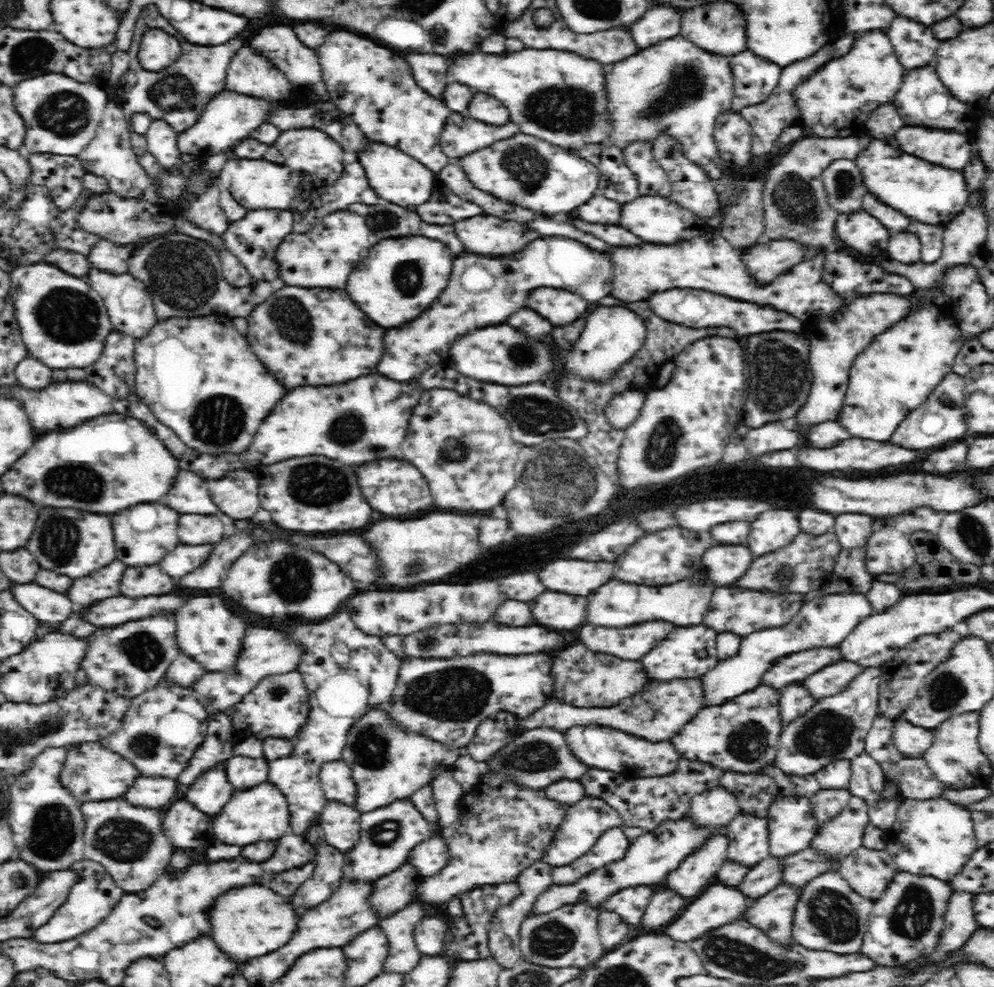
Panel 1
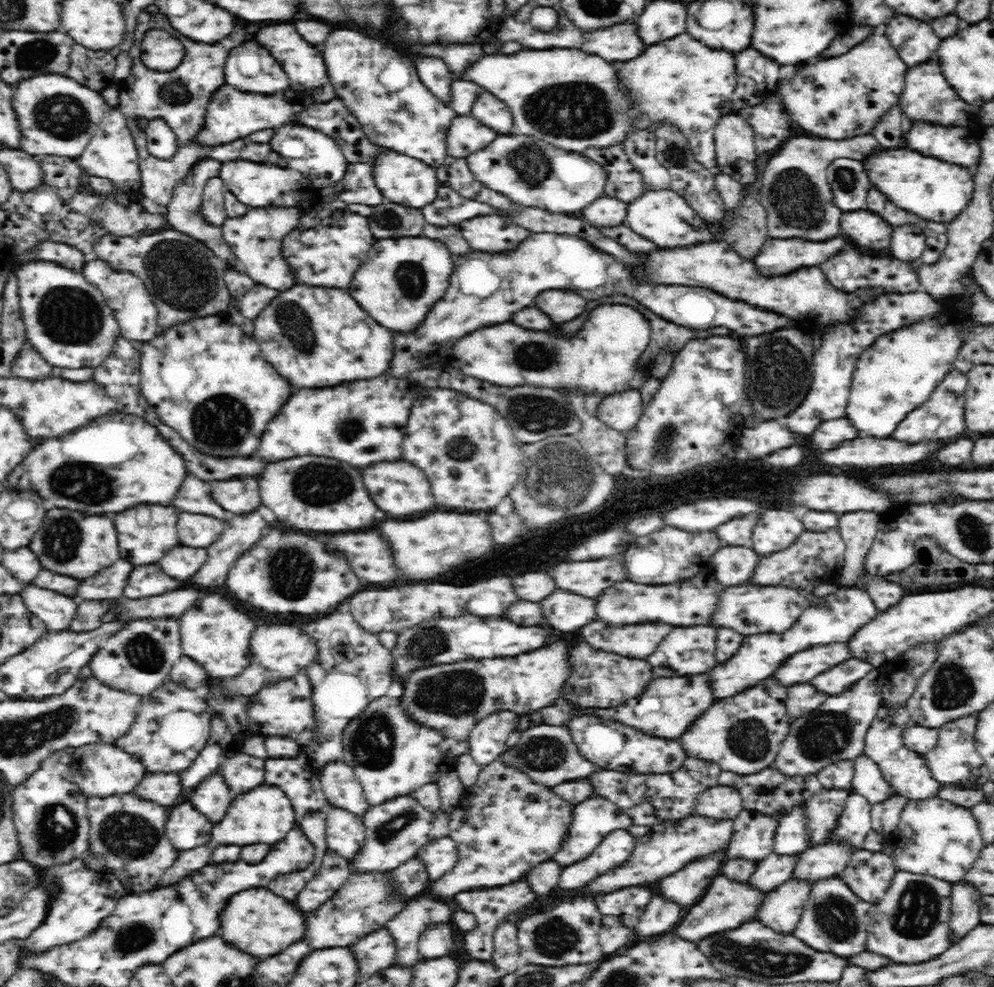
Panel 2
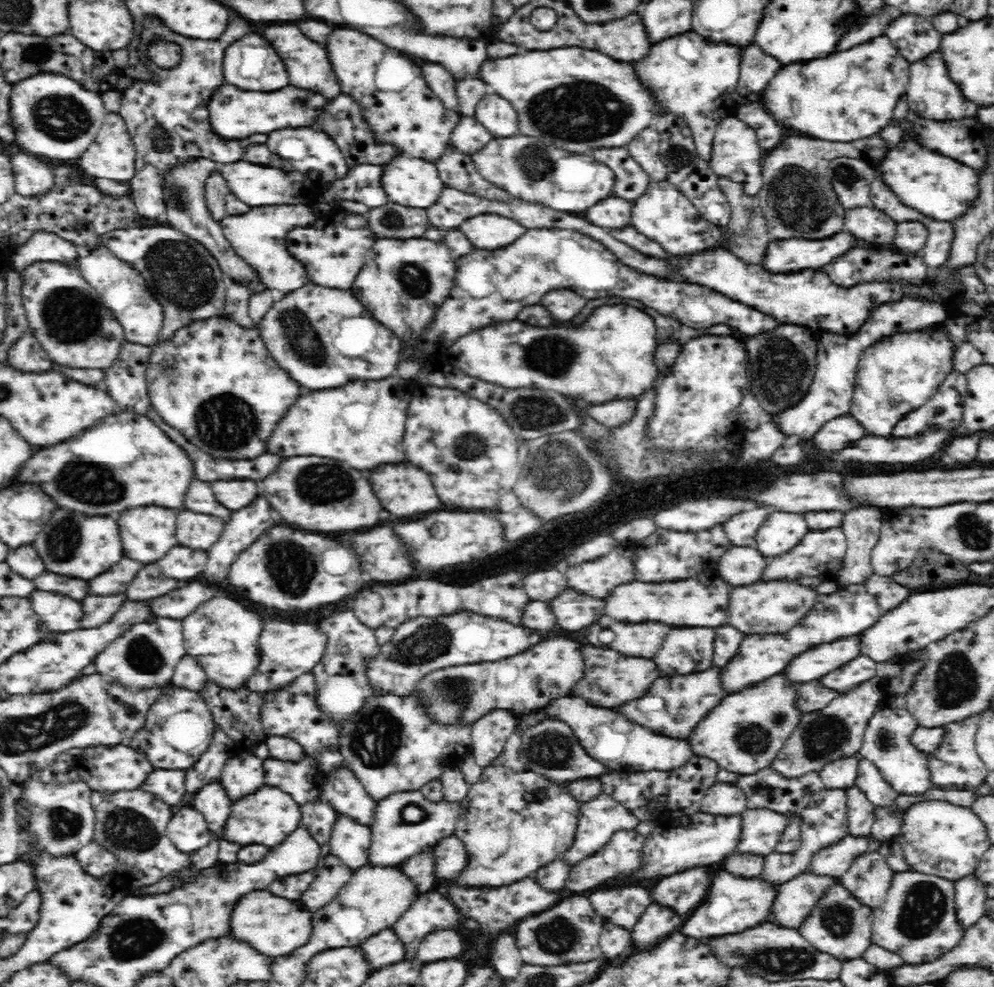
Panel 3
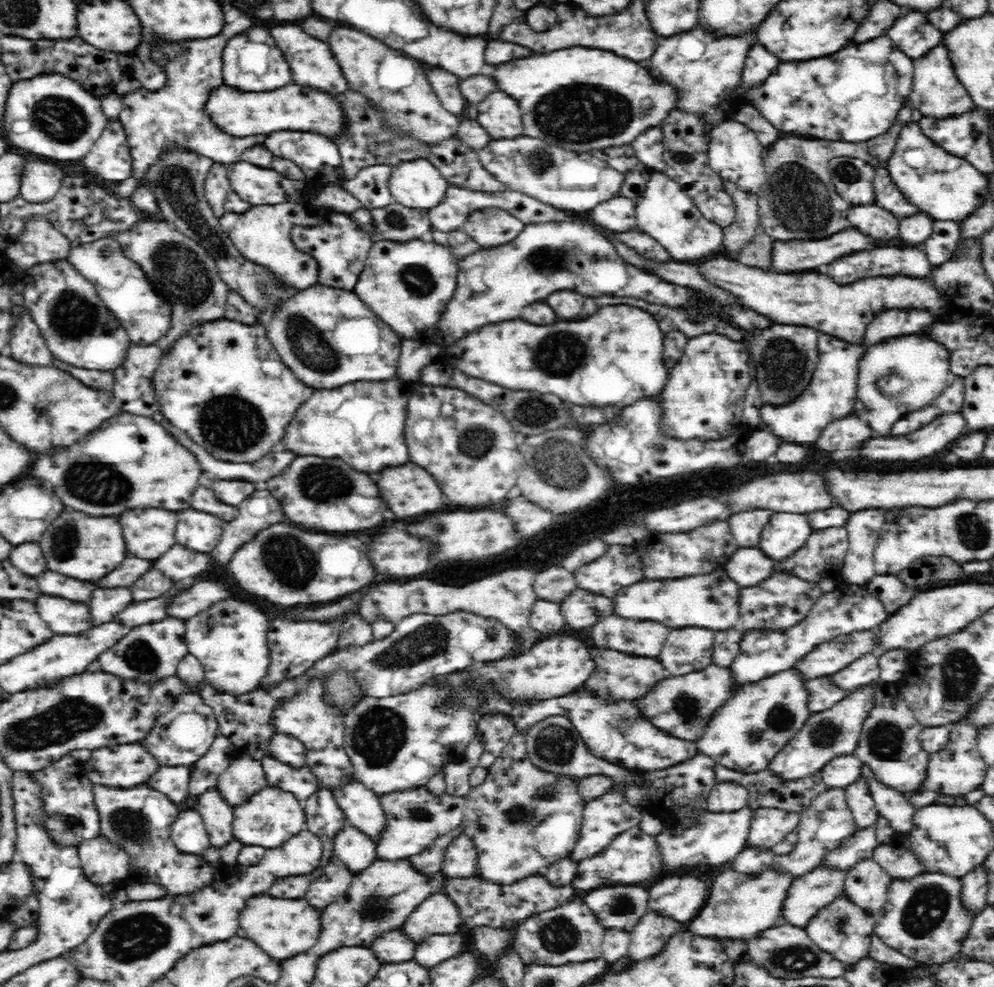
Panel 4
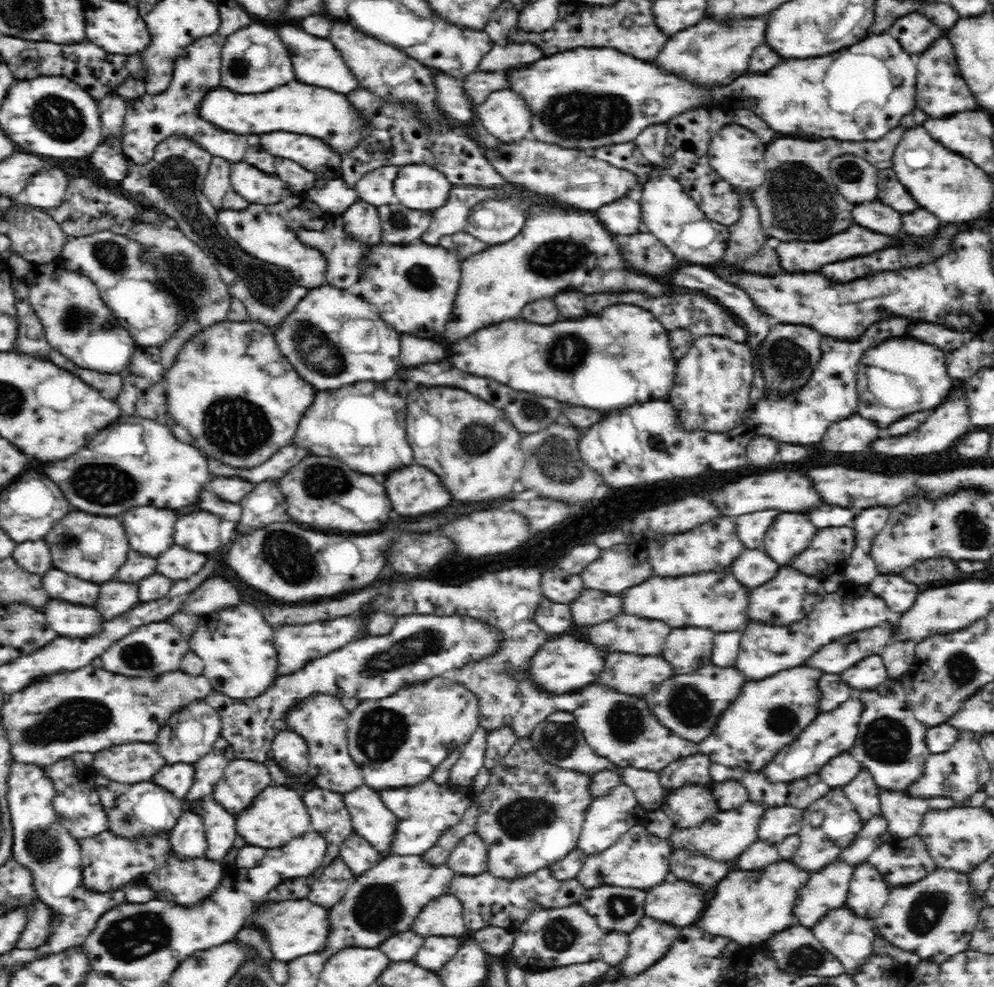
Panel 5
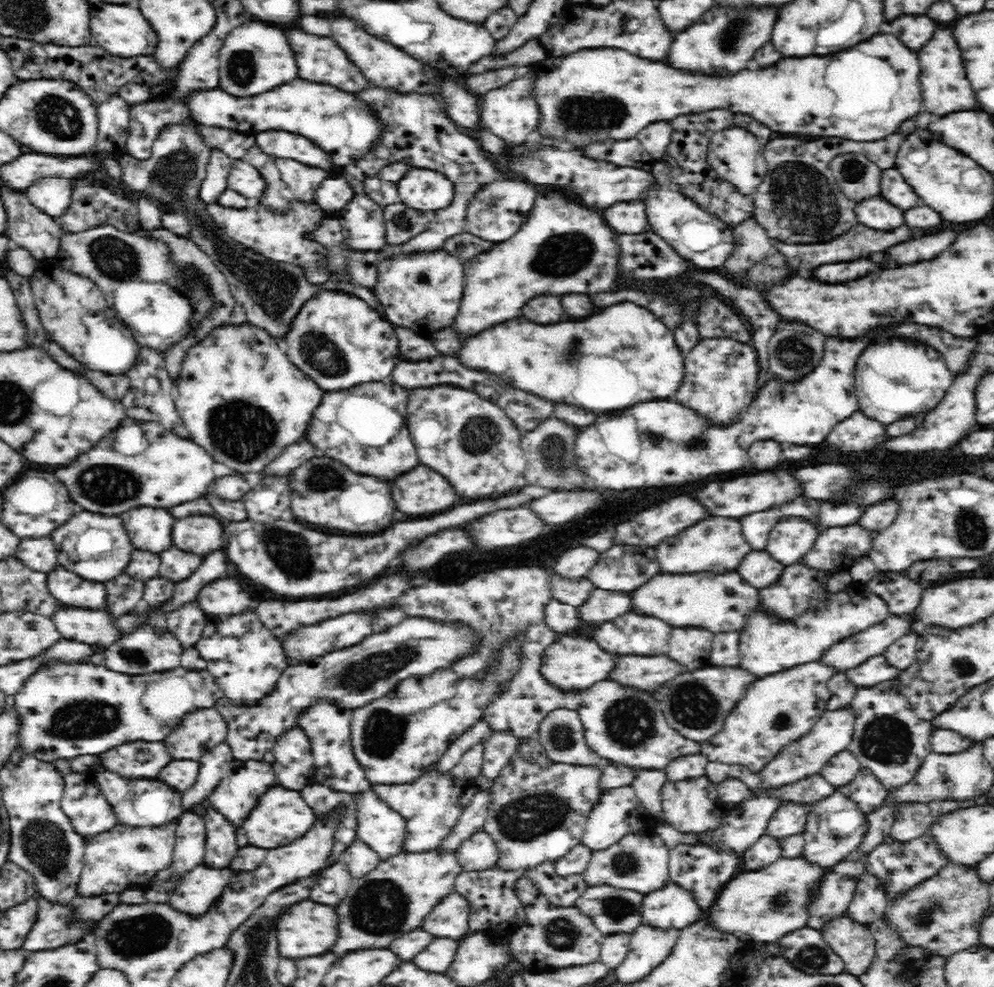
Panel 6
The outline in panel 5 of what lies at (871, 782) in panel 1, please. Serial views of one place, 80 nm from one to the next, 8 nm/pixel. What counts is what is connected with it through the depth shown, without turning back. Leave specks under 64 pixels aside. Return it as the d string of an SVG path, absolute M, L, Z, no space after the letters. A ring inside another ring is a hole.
M886 791L881 793L881 813L889 823L888 832L895 839L910 839L919 836L925 817L931 811L946 811L954 806L963 807L963 802L950 798L910 798L903 792Z

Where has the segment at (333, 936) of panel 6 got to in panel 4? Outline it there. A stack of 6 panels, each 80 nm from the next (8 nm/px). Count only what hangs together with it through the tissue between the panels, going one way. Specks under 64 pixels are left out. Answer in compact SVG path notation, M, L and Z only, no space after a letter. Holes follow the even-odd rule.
M252 898L248 902L246 914L242 914L241 929L246 928L246 938L258 944L277 961L294 958L296 954L314 948L322 934L322 910L310 906L304 898L300 900L280 900L280 898Z

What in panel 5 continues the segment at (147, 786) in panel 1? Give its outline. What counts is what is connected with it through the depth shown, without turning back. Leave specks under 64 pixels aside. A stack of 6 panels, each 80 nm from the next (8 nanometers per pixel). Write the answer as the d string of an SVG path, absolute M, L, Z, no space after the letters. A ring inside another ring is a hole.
M175 762L159 770L154 776L154 782L160 782L160 786L166 786L169 792L184 801L184 796L195 782L195 773L194 763Z

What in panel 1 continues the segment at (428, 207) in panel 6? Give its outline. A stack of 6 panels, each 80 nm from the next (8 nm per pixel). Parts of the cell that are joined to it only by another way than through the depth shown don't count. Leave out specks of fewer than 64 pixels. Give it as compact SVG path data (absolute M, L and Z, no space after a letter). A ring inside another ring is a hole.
M368 140L368 150L360 152L358 160L364 162L370 186L382 198L386 198L394 204L400 204L400 206L420 206L420 204L426 204L432 198L434 180L438 180L436 173L405 152Z

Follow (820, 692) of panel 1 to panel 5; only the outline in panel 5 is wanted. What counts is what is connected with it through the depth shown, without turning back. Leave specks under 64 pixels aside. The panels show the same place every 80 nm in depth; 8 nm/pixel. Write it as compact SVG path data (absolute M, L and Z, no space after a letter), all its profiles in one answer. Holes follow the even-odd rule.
M870 655L840 675L857 691L876 688L889 679L888 667L884 665L881 655Z

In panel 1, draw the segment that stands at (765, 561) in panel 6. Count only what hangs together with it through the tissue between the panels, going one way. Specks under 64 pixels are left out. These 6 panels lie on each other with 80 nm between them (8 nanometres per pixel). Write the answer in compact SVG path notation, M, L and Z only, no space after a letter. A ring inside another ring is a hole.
M716 546L716 550L708 550L708 558L704 564L710 579L719 587L732 587L744 577L750 568L754 556L746 546Z

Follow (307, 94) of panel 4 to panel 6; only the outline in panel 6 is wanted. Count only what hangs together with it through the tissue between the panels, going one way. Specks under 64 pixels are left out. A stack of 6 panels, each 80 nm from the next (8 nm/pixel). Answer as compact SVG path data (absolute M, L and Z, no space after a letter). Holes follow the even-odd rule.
M302 78L254 98L232 98L216 88L186 93L182 101L197 123L210 128L228 128L244 134L262 130L286 130L300 134L322 148L334 166L352 166L360 162L367 154L380 148L380 140L385 133L379 115L359 98L358 93L348 94L336 86L306 82Z

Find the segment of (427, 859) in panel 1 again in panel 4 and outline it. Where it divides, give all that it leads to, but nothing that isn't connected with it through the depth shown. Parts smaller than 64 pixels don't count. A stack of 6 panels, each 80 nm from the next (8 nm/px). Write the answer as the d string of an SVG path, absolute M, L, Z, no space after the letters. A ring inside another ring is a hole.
M460 836L446 850L442 869L448 878L468 878L477 875L479 849L470 836Z

